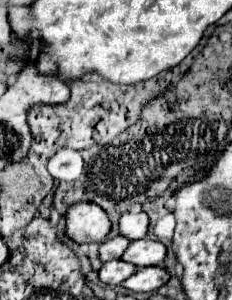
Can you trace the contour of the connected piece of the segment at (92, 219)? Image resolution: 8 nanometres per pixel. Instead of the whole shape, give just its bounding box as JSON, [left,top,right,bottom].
[67,202,111,244]

